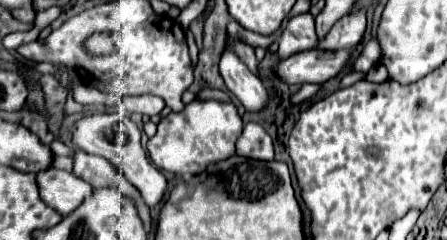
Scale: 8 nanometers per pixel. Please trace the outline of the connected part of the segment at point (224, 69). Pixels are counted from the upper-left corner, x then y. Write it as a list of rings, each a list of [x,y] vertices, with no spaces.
[[[224,52],[220,58],[220,74],[228,86],[228,90],[242,102],[242,106],[248,112],[262,112],[270,96],[258,76],[254,76],[246,64],[234,54],[234,52]]]

